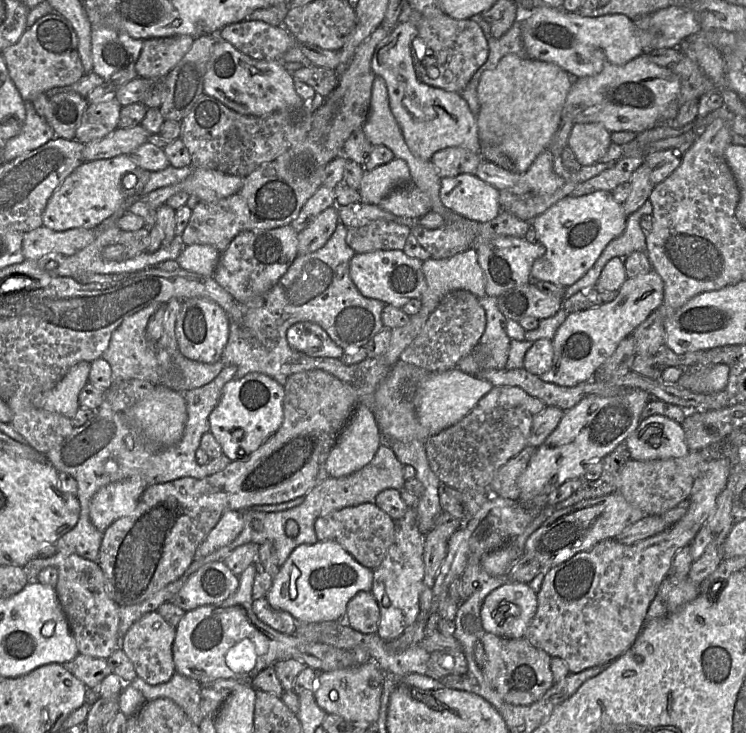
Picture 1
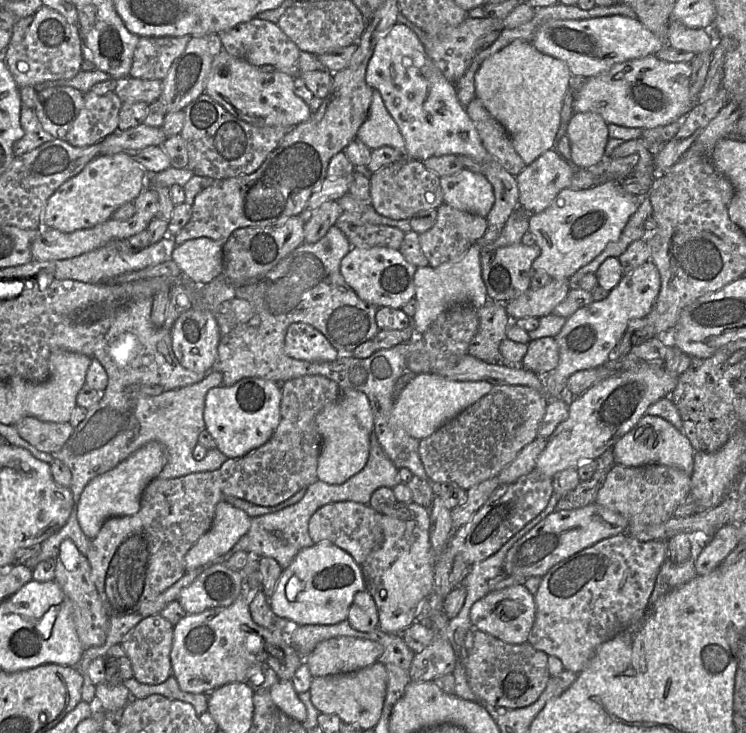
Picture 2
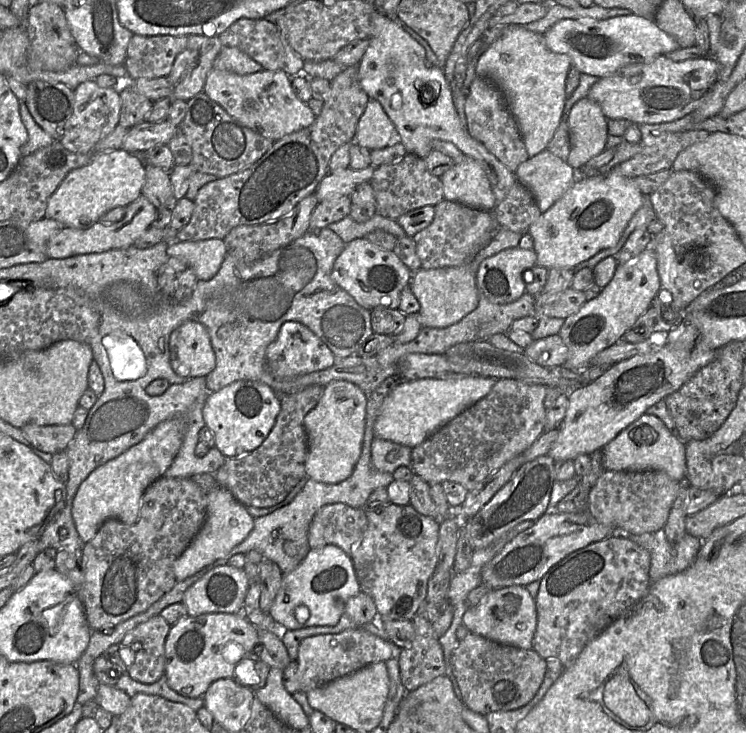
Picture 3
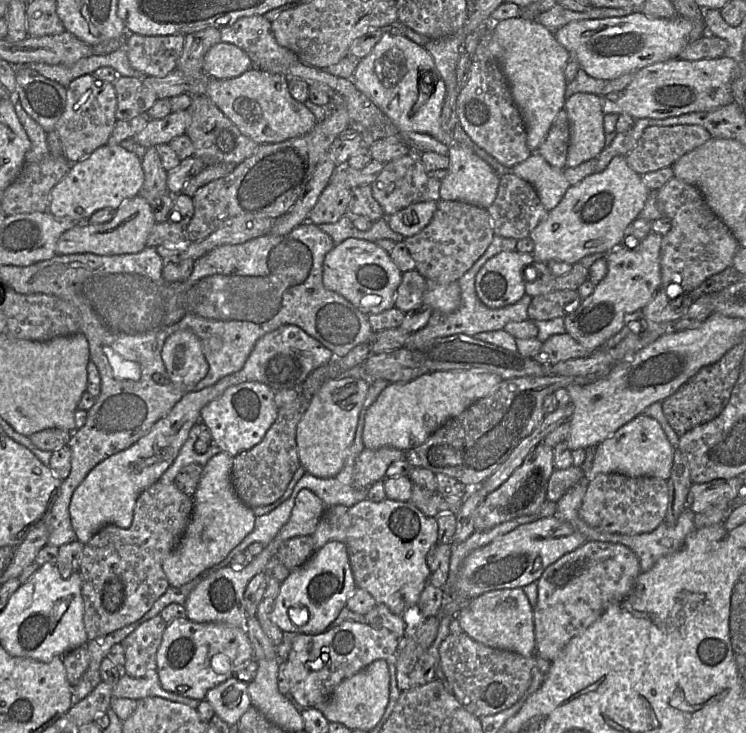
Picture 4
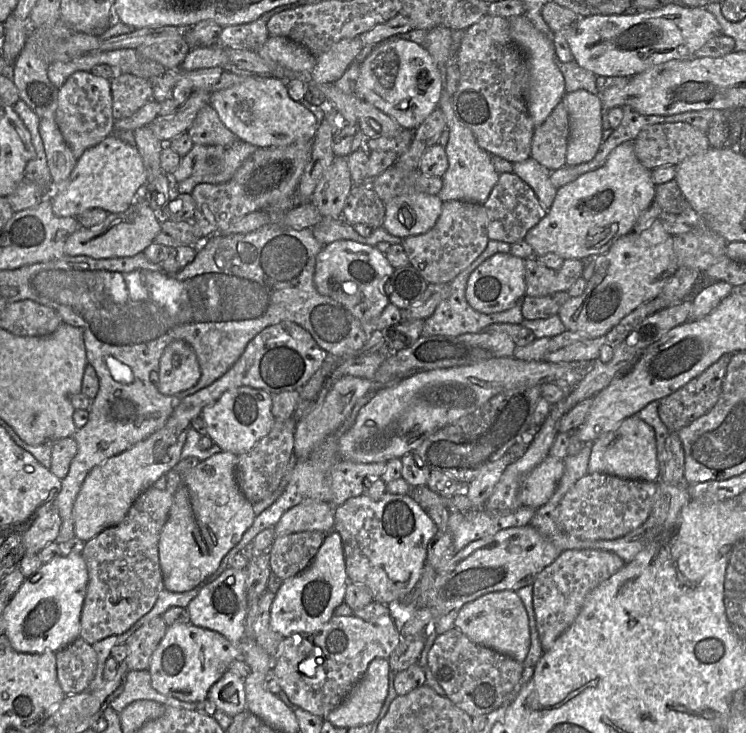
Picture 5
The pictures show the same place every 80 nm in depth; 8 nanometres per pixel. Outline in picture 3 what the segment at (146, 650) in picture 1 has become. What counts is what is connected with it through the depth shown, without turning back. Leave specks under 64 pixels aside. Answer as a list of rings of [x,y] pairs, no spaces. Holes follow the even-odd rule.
[[[160,615],[137,625],[122,640],[121,644],[132,652],[133,662],[128,668],[128,675],[141,683],[152,684],[165,673],[165,642],[171,625]]]

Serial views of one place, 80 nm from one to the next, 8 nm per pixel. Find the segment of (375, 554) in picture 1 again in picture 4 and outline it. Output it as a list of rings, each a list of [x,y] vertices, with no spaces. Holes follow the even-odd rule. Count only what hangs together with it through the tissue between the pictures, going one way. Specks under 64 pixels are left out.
[[[344,505],[327,508],[312,534],[316,551],[331,541],[346,543],[347,531],[351,524],[348,510],[349,507]]]

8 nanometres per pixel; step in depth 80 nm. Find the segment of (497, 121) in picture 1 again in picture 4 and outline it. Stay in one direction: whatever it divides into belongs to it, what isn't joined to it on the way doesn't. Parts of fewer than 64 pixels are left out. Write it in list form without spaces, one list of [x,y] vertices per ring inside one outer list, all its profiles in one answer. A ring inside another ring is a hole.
[[[522,17],[495,22],[491,28],[489,48],[498,61],[509,84],[527,132],[527,145],[536,152],[565,104],[565,67],[570,53],[560,45],[554,33],[538,23]]]

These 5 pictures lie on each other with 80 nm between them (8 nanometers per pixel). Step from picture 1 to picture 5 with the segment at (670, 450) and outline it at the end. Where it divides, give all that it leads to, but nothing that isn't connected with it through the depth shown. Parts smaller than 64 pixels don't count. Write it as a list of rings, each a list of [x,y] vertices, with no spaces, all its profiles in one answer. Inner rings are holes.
[[[636,415],[624,419],[615,429],[602,434],[592,443],[588,472],[657,482],[660,467],[654,429]]]

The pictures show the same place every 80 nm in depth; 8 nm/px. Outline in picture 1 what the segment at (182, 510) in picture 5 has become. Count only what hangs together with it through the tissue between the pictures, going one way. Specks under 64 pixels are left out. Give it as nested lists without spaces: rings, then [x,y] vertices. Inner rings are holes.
[[[227,511],[195,552],[194,559],[205,557],[233,542],[244,528],[243,512]]]

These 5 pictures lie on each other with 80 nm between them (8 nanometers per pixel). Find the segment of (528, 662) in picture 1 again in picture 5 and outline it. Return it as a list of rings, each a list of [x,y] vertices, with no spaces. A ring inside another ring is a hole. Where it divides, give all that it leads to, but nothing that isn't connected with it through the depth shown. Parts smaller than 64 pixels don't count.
[[[457,628],[436,637],[428,653],[428,665],[445,697],[471,717],[491,713],[510,703],[522,686],[523,663],[473,643]]]

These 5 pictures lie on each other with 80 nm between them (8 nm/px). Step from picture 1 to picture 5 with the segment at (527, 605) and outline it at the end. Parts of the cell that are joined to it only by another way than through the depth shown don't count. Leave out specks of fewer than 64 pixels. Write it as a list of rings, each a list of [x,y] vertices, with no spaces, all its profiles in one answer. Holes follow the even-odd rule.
[[[497,591],[480,596],[464,605],[455,619],[455,628],[477,645],[490,648],[523,663],[530,649],[529,619],[515,591]]]

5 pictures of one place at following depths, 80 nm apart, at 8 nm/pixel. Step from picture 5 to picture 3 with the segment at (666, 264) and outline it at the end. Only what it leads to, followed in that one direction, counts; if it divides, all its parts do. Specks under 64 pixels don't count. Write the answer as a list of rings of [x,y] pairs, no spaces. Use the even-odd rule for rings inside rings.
[[[651,246],[631,260],[618,263],[612,280],[602,288],[600,294],[564,319],[558,333],[568,348],[568,358],[563,366],[571,371],[581,371],[588,367],[596,354],[622,339],[636,319],[649,308],[659,288],[657,257]]]

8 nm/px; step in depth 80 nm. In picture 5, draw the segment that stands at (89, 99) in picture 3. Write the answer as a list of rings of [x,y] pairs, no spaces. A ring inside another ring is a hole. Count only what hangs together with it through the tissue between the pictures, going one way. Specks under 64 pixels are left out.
[[[78,71],[70,75],[58,89],[55,116],[58,128],[75,158],[80,158],[91,148],[114,132],[110,79],[98,77],[91,72]]]

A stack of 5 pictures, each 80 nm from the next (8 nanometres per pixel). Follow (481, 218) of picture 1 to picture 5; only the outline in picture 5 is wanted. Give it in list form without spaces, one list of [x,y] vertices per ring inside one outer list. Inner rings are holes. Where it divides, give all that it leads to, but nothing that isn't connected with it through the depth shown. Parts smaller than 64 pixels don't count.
[[[441,93],[438,108],[444,113],[449,131],[449,141],[445,148],[449,166],[444,176],[441,177],[443,186],[437,195],[443,202],[461,200],[483,204],[498,182],[500,174],[495,170],[491,155],[478,145],[472,131],[458,120],[451,101],[452,96]]]

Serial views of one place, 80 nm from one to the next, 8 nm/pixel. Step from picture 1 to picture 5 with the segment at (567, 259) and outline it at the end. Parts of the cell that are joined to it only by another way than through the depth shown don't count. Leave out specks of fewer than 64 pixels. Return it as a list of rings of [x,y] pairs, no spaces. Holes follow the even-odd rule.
[[[635,141],[619,145],[606,163],[586,172],[557,190],[555,200],[547,214],[531,228],[523,240],[534,250],[534,256],[556,254],[563,259],[583,259],[606,253],[622,236],[633,231],[641,215],[655,200],[656,185],[652,181],[652,170],[644,167],[635,155]]]

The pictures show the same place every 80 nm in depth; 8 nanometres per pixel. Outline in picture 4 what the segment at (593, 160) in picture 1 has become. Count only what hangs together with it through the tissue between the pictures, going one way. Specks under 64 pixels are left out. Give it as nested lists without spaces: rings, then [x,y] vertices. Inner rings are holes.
[[[575,93],[565,100],[570,144],[566,166],[576,167],[596,158],[605,147],[603,101],[592,93]]]

